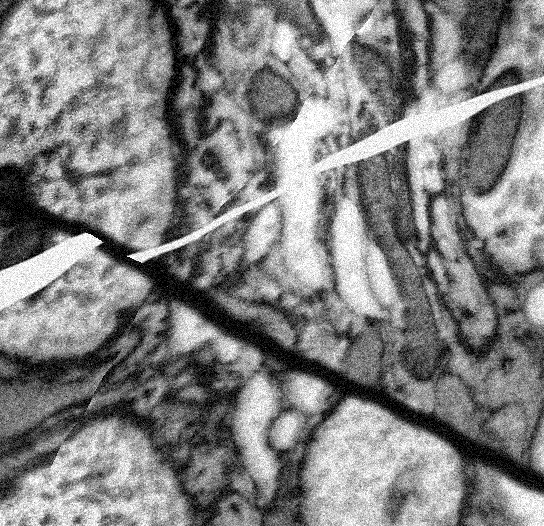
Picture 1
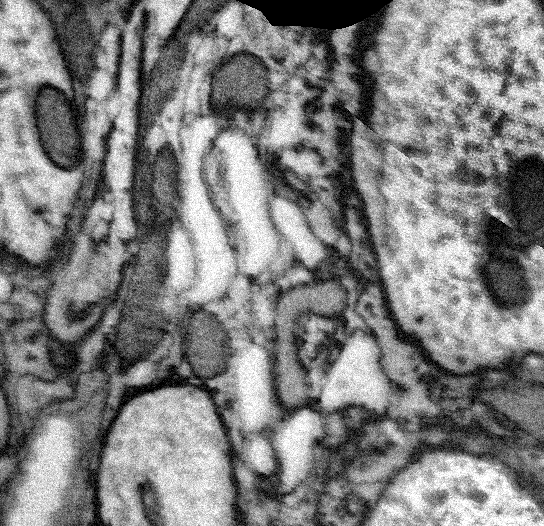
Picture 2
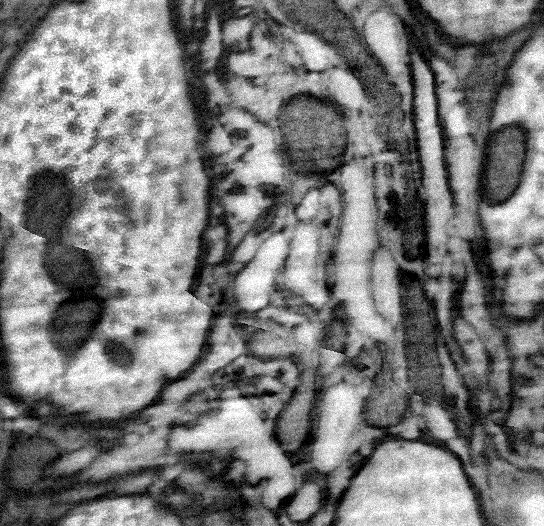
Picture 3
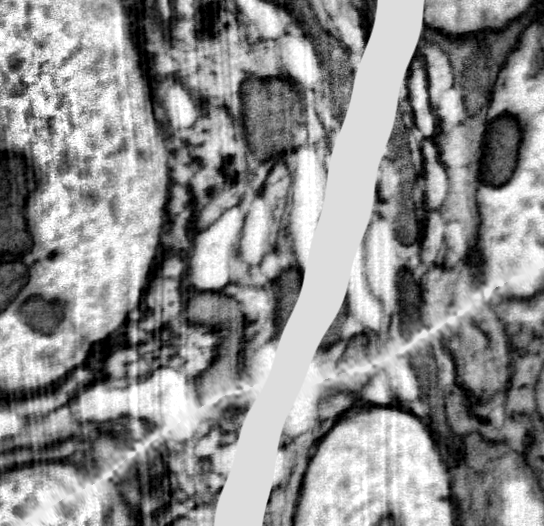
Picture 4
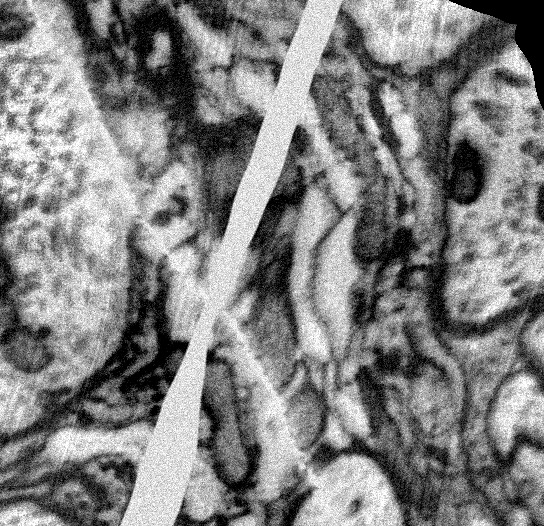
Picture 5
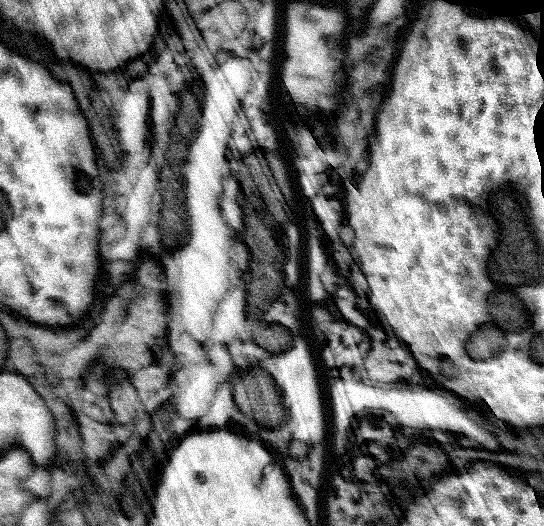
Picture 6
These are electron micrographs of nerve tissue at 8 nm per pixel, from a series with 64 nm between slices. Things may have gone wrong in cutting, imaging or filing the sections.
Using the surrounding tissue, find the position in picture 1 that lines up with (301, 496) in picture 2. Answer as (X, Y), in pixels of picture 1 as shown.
(235, 463)

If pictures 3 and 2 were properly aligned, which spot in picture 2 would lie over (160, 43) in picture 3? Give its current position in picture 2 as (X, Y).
(407, 29)

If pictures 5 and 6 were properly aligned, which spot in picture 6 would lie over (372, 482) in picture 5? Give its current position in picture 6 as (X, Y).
(182, 459)

